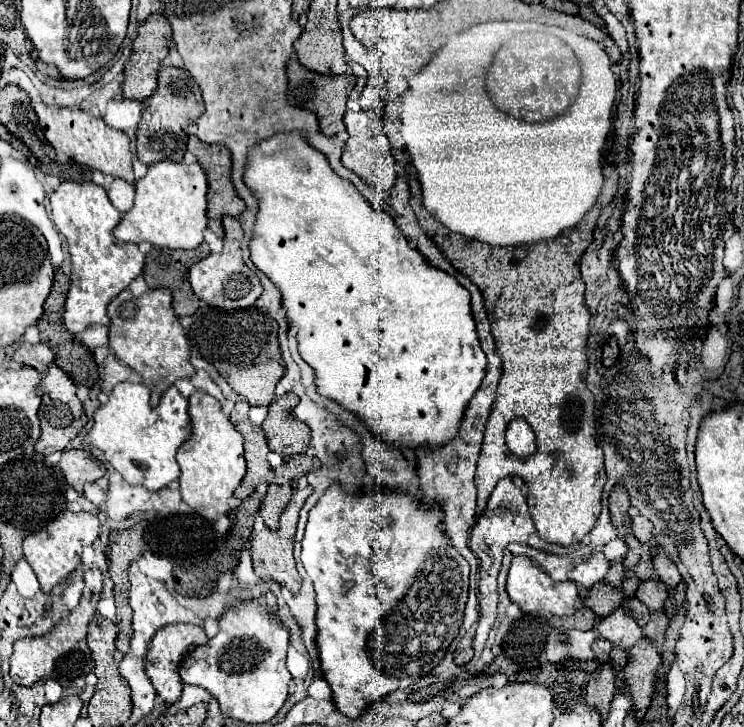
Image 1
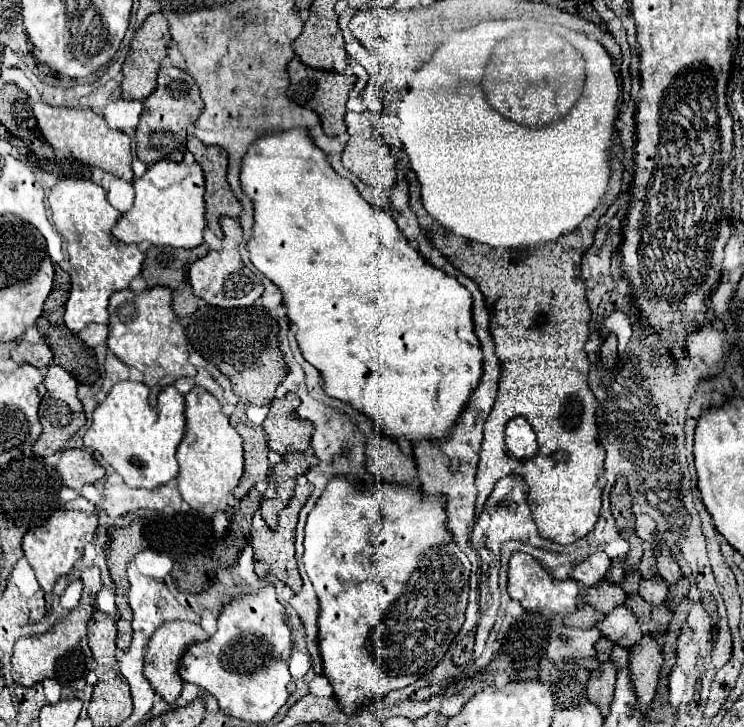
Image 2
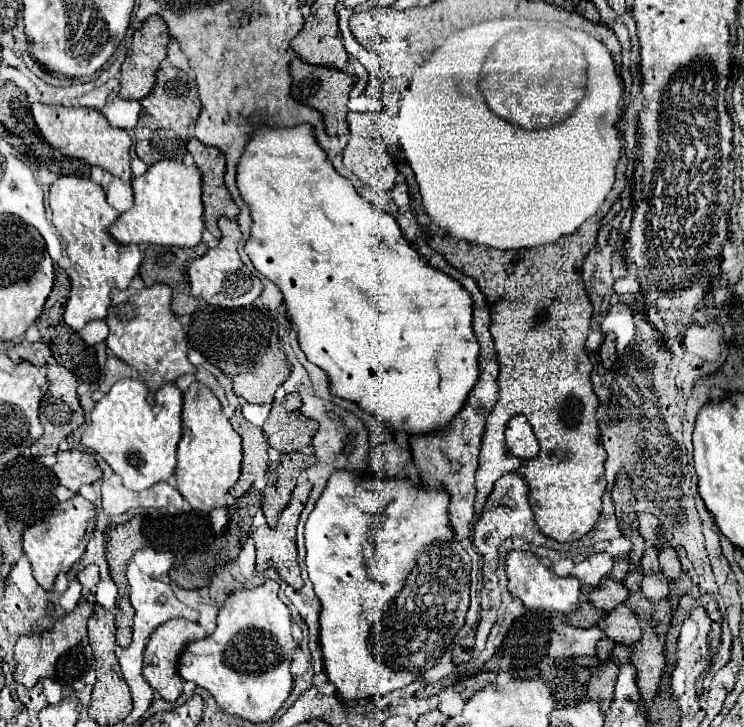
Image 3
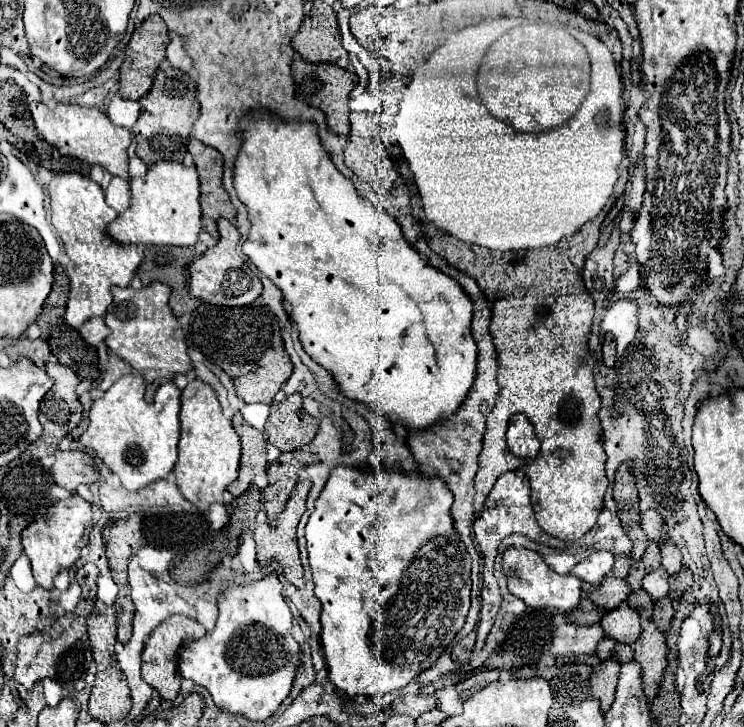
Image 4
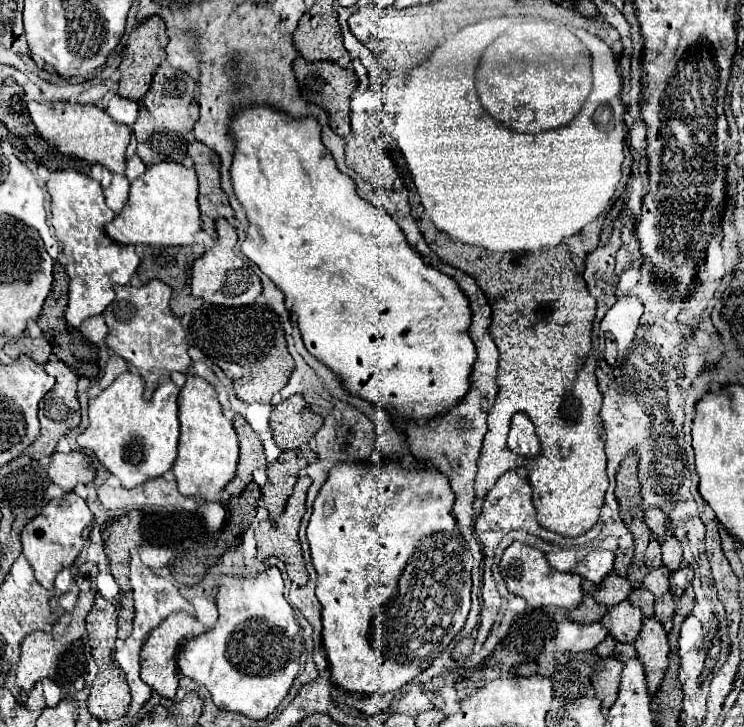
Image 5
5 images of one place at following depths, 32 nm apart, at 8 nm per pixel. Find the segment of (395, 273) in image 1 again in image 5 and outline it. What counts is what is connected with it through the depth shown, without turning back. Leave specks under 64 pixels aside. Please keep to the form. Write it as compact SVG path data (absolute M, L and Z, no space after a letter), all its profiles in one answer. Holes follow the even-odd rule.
M248 106L248 108L240 108L234 118L232 138L236 138L236 152L234 152L234 162L230 168L232 184L234 184L236 198L244 206L248 222L250 222L246 242L242 244L242 254L248 256L262 270L262 274L266 274L284 292L286 310L290 314L296 314L296 324L302 334L302 342L306 350L320 362L324 362L324 366L328 366L330 370L336 370L338 378L344 382L344 390L348 390L350 396L368 400L386 412L394 410L402 418L418 426L428 424L432 418L452 410L470 388L470 374L476 360L476 346L468 334L472 310L470 310L470 302L466 294L458 288L458 284L444 272L424 264L420 254L406 242L406 236L400 230L400 226L384 210L380 210L372 202L362 200L356 194L354 180L336 168L332 154L322 144L320 124L316 118L292 118L268 106Z

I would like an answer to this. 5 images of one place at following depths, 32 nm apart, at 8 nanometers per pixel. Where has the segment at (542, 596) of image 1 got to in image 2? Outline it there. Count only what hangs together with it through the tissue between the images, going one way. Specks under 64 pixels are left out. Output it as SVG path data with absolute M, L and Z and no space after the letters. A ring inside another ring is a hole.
M514 552L510 558L508 568L508 594L512 600L518 600L524 610L528 612L540 612L540 610L552 610L556 614L572 614L576 610L578 600L578 584L576 580L554 580L540 562L536 562L530 554Z

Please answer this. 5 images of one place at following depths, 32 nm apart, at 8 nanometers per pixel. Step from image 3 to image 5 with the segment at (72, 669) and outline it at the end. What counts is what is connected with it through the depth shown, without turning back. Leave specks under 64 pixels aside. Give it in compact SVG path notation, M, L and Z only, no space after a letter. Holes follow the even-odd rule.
M78 578L80 596L76 608L62 618L58 618L50 632L32 632L20 644L20 660L16 668L16 684L24 690L30 690L38 680L52 678L66 690L78 690L84 686L84 676L88 674L88 662L92 660L88 634L86 634L86 616L94 606L94 584L88 578Z

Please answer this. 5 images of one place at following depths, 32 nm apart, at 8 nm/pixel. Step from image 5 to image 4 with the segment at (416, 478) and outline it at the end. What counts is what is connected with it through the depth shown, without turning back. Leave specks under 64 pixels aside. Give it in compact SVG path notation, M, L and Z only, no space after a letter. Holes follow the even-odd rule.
M338 466L332 470L320 498L316 500L316 508L308 518L306 524L306 550L308 550L308 564L312 570L314 580L314 592L318 600L322 602L322 650L324 660L328 668L328 680L336 684L338 690L342 690L348 698L354 696L382 696L392 690L404 688L408 682L412 682L420 672L428 670L440 654L446 650L446 646L454 640L454 636L464 626L466 614L470 610L470 566L472 558L468 556L464 544L458 540L458 534L452 526L450 518L450 506L452 506L452 492L448 490L446 482L440 478L426 478L422 474L398 474L388 470L356 470L348 466Z

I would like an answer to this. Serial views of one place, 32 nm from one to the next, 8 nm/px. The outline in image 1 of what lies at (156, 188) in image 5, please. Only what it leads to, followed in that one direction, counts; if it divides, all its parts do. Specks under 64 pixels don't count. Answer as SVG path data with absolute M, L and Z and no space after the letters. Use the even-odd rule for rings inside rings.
M156 162L148 166L148 174L136 182L134 206L122 216L120 224L114 228L114 236L120 242L150 242L152 246L166 246L172 250L192 250L200 246L202 232L208 226L206 194L208 176L198 162Z

